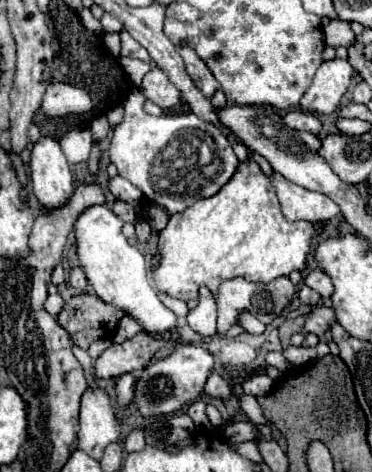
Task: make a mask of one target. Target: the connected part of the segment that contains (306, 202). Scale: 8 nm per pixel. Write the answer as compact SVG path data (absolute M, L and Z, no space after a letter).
M254 154L254 158L262 166L262 170L272 178L272 184L276 188L276 194L278 194L278 200L282 206L282 214L286 216L286 220L290 220L290 222L294 222L294 220L322 222L322 220L332 220L332 218L340 216L340 206L336 206L336 202L332 202L326 194L310 192L302 186L296 186L294 182L276 174L262 156Z

